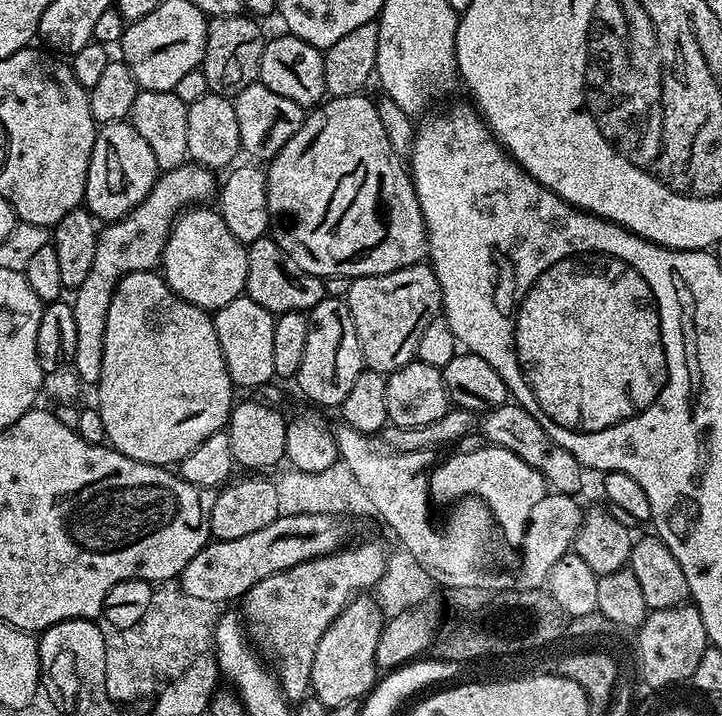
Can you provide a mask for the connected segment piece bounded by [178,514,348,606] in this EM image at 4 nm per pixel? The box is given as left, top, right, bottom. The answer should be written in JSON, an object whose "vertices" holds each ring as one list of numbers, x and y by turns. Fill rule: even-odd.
{"vertices":[[297,514,294,517,279,516,270,526,254,530,242,538,213,539,182,569,178,577,179,587,190,598,202,598,217,606,223,600,239,601,259,580,270,578,279,572,290,570,307,560,329,556,345,547,348,528,339,515]]}

